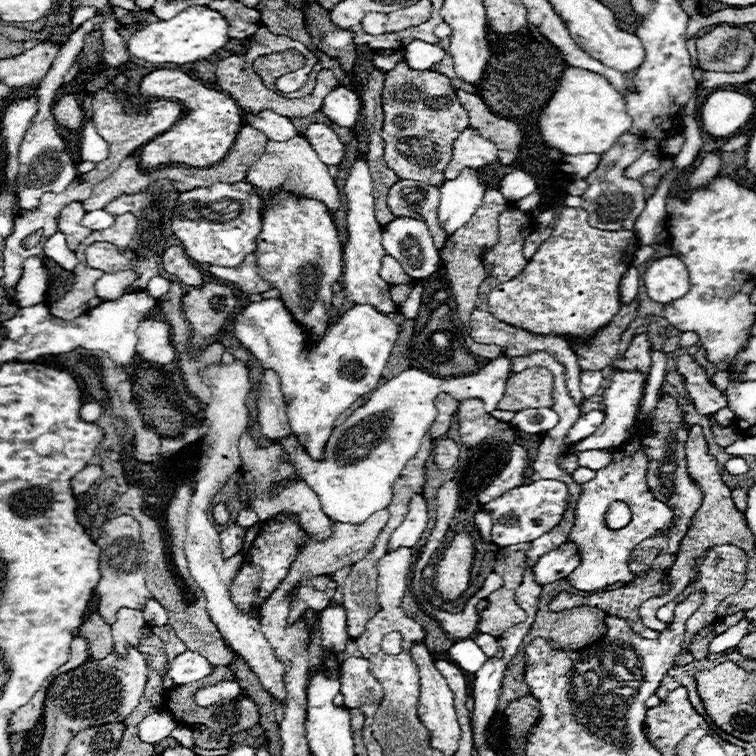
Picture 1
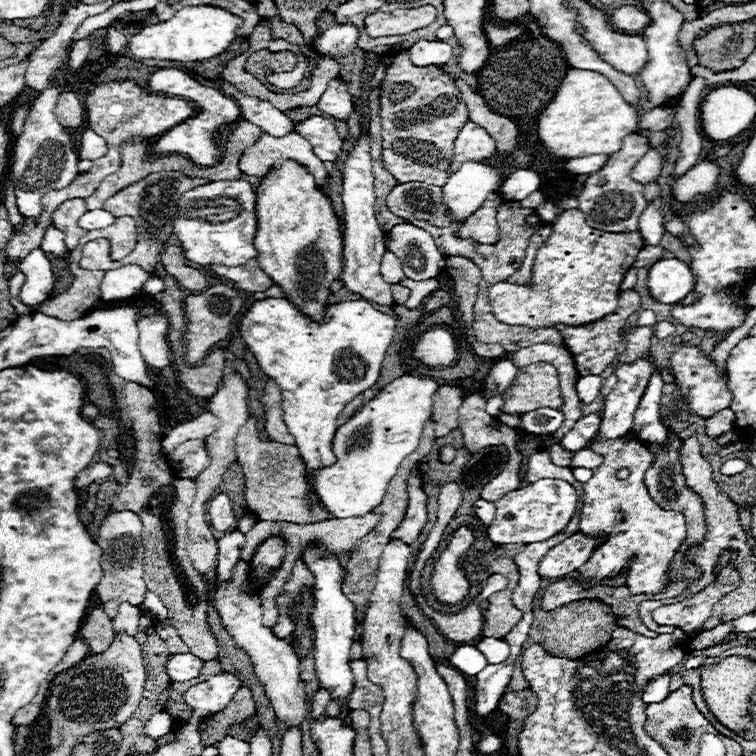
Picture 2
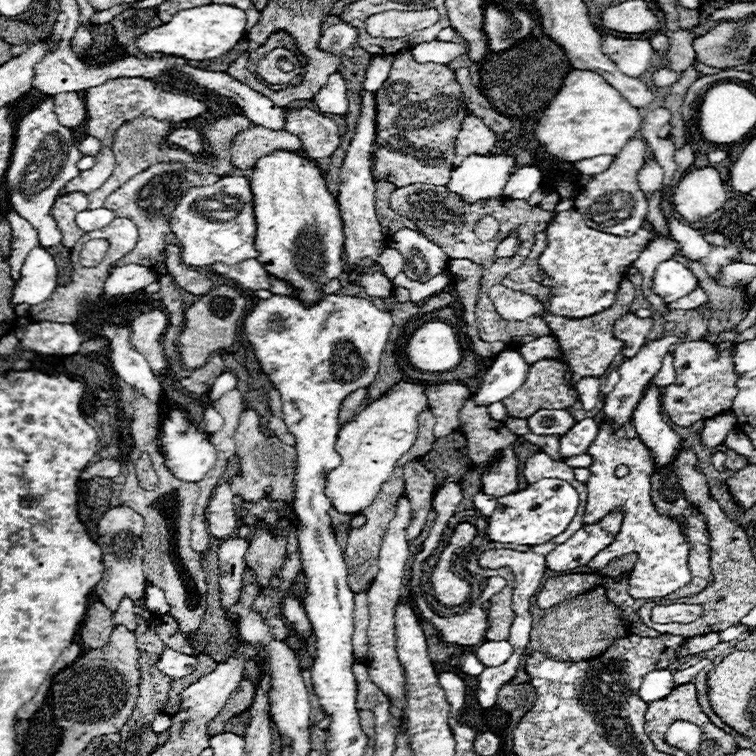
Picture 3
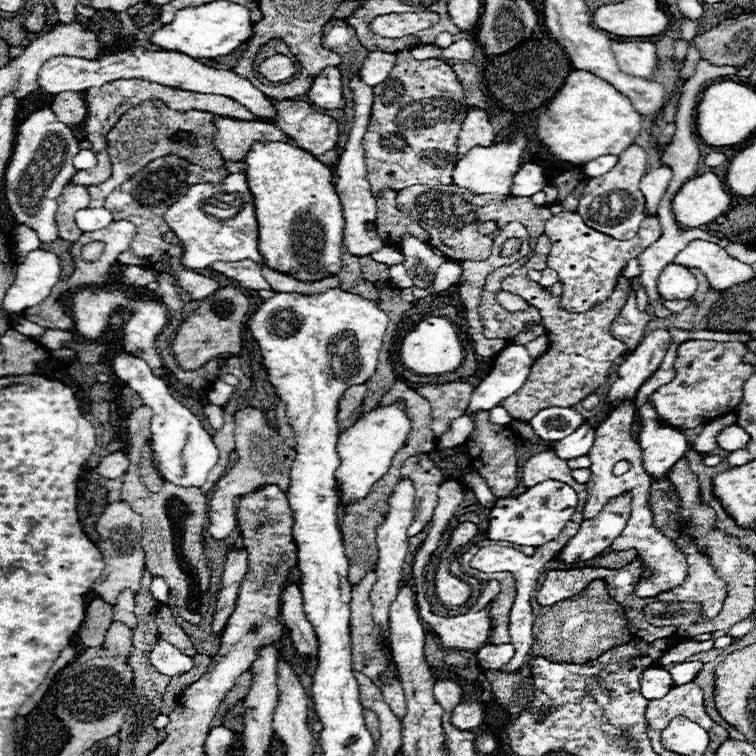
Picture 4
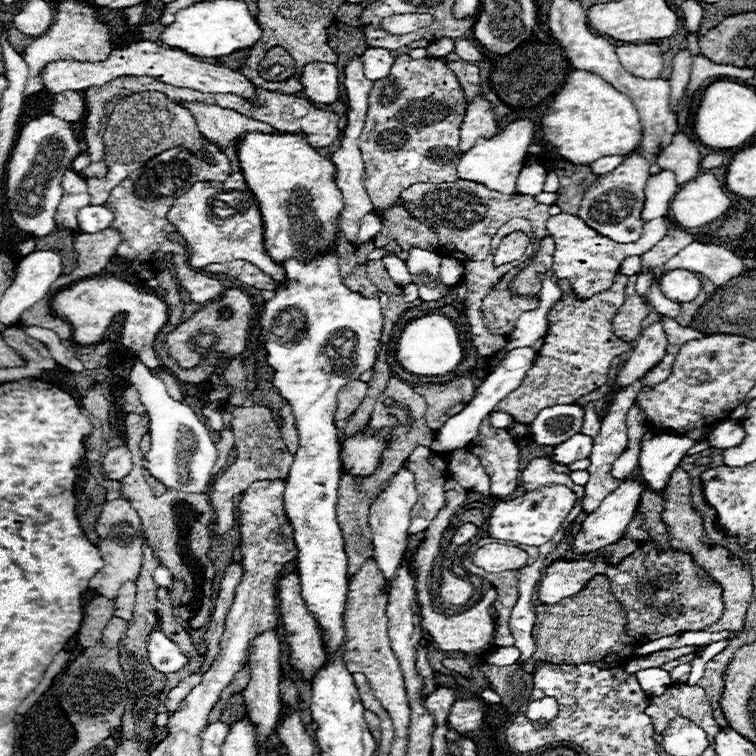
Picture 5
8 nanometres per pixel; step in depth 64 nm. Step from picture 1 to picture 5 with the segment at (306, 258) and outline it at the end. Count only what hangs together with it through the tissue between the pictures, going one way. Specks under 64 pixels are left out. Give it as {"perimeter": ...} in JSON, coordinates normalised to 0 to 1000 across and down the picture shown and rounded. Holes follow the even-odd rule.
{"perimeter":[[[325,175],[317,180],[317,190],[312,196],[315,217],[320,222],[320,233],[341,265],[344,280],[349,286],[352,302],[352,328],[354,336],[373,347],[381,339],[413,339],[426,328],[444,325],[447,315],[447,286],[452,278],[452,257],[442,241],[442,217],[431,206],[423,206],[418,196],[413,196],[402,180],[402,175],[384,177],[384,175],[365,175],[365,177],[347,177],[347,175]]]}

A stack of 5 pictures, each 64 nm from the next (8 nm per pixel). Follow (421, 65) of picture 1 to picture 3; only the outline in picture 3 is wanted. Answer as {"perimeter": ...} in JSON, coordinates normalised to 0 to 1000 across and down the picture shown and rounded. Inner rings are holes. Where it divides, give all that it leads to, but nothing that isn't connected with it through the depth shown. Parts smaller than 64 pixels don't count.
{"perimeter":[[[558,56],[558,58],[550,58],[545,66],[545,74],[550,82],[577,82],[577,85],[593,85],[598,82],[601,77],[606,74],[614,74],[619,71],[619,58],[616,56],[608,56],[608,58],[601,58],[601,56]]]}

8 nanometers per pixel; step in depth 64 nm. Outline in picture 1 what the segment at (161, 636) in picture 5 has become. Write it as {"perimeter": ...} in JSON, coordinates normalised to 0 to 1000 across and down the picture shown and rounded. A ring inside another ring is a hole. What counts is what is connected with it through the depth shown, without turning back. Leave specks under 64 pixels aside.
{"perimeter":[[[246,860],[243,865],[235,865],[222,884],[222,894],[228,897],[230,905],[251,905],[272,892],[280,889],[280,878],[270,873],[265,865]]]}

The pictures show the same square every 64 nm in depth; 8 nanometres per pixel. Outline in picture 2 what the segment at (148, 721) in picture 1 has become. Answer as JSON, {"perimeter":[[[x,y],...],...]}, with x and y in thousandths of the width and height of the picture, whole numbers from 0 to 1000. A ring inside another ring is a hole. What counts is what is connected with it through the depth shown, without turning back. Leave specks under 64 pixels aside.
{"perimeter":[[[212,942],[206,947],[201,947],[201,952],[196,952],[196,958],[190,960],[193,971],[201,976],[212,976],[222,968],[230,966],[230,950],[222,942]]]}

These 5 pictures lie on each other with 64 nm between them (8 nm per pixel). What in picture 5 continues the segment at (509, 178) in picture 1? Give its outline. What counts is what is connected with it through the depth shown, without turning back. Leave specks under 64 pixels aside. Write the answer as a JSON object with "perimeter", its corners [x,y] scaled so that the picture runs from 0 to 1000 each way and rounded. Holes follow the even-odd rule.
{"perimeter":[[[701,214],[693,220],[693,228],[688,228],[688,238],[683,241],[685,257],[696,259],[709,259],[720,251],[720,238],[722,238],[722,225],[712,214]]]}

